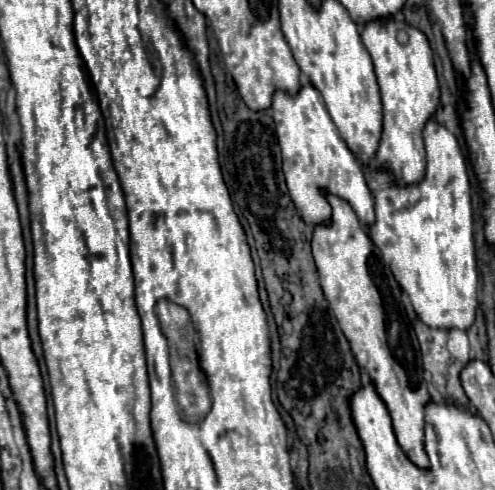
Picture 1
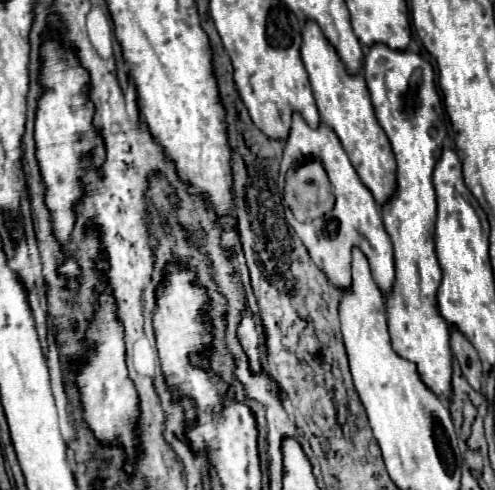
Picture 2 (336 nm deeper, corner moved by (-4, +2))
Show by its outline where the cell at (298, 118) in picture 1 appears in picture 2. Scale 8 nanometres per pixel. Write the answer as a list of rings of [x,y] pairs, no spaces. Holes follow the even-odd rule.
[[[294,114],[292,130],[286,140],[284,158],[280,164],[280,176],[286,176],[286,166],[290,166],[290,160],[298,160],[302,156],[314,156],[324,164],[328,178],[334,186],[334,194],[336,194],[336,204],[332,208],[332,220],[316,218],[312,222],[298,222],[296,218],[288,218],[288,224],[300,236],[302,244],[308,248],[312,262],[326,274],[326,278],[332,286],[336,286],[340,290],[348,290],[352,284],[350,252],[354,246],[358,246],[370,262],[370,270],[372,270],[376,286],[384,294],[390,294],[390,286],[394,286],[394,256],[392,256],[390,238],[382,226],[382,214],[380,214],[370,190],[360,182],[338,136],[326,124],[320,124],[318,128],[310,128],[300,114]]]

